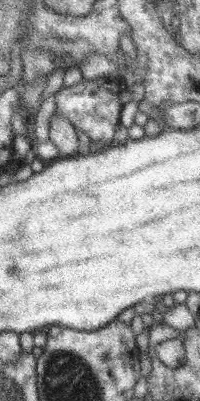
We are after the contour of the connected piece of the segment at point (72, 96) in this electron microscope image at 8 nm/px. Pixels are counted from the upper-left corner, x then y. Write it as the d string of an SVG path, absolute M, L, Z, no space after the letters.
M82 79L69 87L59 88L54 95L55 110L52 117L64 117L77 130L85 133L93 142L99 142L105 147L114 138L115 130L120 124L122 108L118 94L109 92L92 82Z

